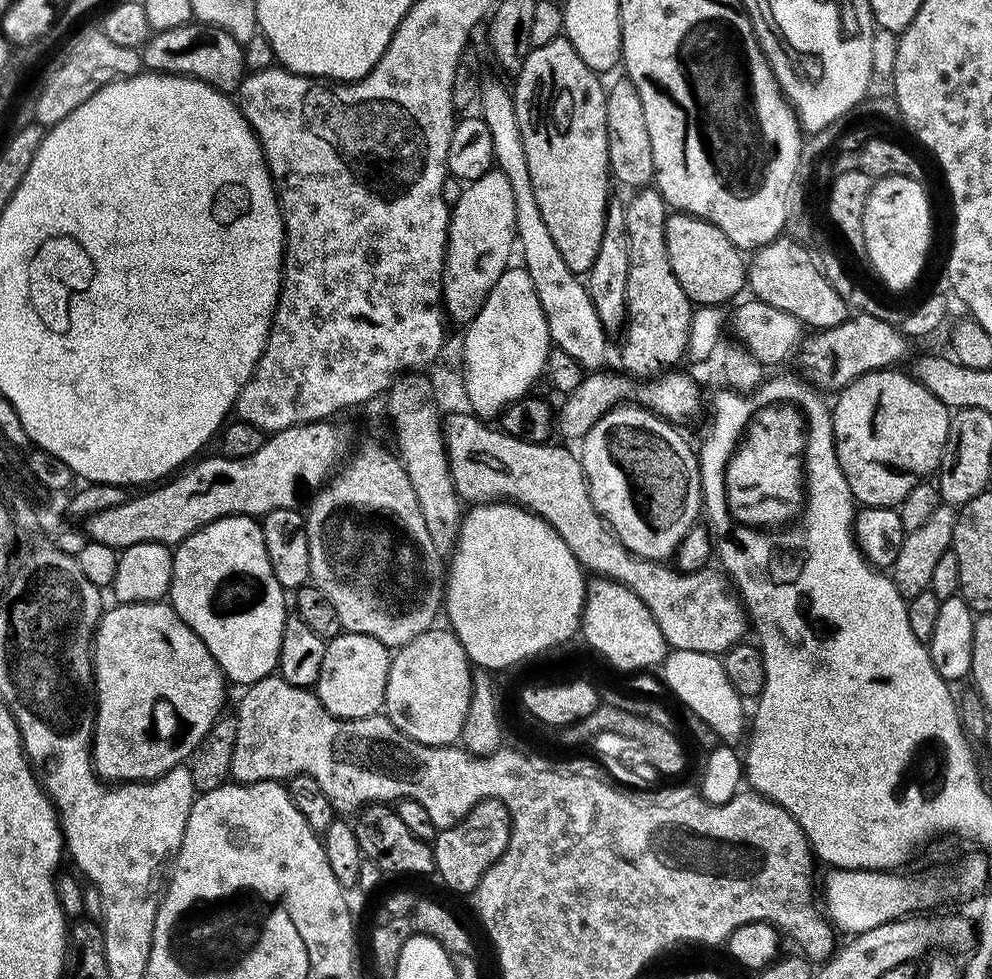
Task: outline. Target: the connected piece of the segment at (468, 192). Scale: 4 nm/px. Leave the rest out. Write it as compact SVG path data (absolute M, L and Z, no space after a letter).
M493 170L482 174L482 178L471 181L465 187L462 198L458 198L456 204L451 205L450 215L448 217L448 245L446 246L446 254L444 255L444 299L442 301L444 305L444 310L449 321L452 320L460 326L467 326L471 323L472 319L475 318L475 315L478 314L480 309L482 309L483 304L486 302L487 295L490 294L490 290L493 290L494 284L498 282L498 278L502 277L504 271L510 267L510 261L512 252L514 256L514 245L517 243L516 239L516 223L514 222L514 194L510 190L510 181L506 178L506 174L502 174L498 170Z

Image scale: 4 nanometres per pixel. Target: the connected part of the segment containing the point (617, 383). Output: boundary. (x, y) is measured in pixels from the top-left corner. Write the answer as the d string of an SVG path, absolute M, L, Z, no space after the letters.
M669 370L640 383L619 371L616 371L617 373L604 371L589 371L584 380L578 382L578 387L563 397L564 405L558 408L554 428L557 433L561 432L565 436L565 438L563 437L565 441L579 442L583 440L585 434L594 426L594 422L598 422L598 418L602 418L607 412L611 412L613 408L618 408L625 402L635 402L639 407L649 409L656 415L663 416L669 422L692 420L700 412L702 388L687 371Z

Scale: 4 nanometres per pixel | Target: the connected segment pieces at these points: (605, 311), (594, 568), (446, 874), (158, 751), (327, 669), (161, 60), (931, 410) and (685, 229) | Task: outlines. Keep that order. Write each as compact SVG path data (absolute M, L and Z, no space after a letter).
M609 199L606 222L602 230L602 242L594 266L586 274L586 287L594 310L598 310L598 322L602 324L609 337L616 338L623 333L628 323L626 306L626 278L630 278L630 234L626 234L626 210L621 201Z
M472 412L449 415L443 421L443 433L452 471L452 482L461 501L471 502L473 505L511 502L540 516L560 535L562 542L566 542L566 546L572 551L585 573L618 582L626 586L626 590L642 598L646 610L654 614L654 622L658 622L658 630L662 630L662 638L668 643L669 649L723 654L745 639L744 631L749 631L750 621L744 611L744 601L741 600L736 585L728 579L727 575L716 566L693 572L681 572L671 567L668 569L667 563L646 560L626 550L626 546L622 546L620 539L600 517L598 510L594 510L579 455L573 449L571 452L570 449L563 448L563 446L568 447L563 443L560 443L561 445L552 444L553 442L535 444L519 440L500 431L499 427L481 420Z
M479 800L475 806L467 812L454 826L441 828L437 831L436 838L432 844L432 863L435 875L440 875L440 880L452 892L475 893L478 882L482 882L482 874L502 858L506 846L510 842L512 833L512 819L508 808L501 800Z
M117 603L115 607L109 607L101 615L92 641L92 766L97 776L105 782L157 780L162 774L181 767L198 742L206 738L210 726L220 719L225 711L226 677L210 650L206 650L202 638L198 638L198 634L194 634L194 630L182 622L171 603Z
M341 632L326 646L314 691L327 712L343 720L377 715L385 700L391 651L376 638L353 632Z
M201 22L174 26L174 30L153 32L142 49L142 64L149 72L164 72L167 76L189 76L201 80L219 92L236 94L244 81L244 45L224 28Z
M881 370L878 372L867 372L862 374L856 380L851 380L844 388L839 389L836 405L831 405L830 415L832 418L832 429L834 430L834 446L836 447L836 457L838 458L838 466L842 466L842 474L846 478L846 486L850 486L850 494L853 501L857 505L865 508L896 508L902 502L902 498L906 498L906 494L910 494L910 490L914 490L914 486L918 486L918 482L929 479L939 469L940 459L944 453L946 446L946 434L950 434L950 422L952 421L950 410L938 398L934 398L934 394L930 394L930 390L926 390L926 386L922 386L916 377L907 371L896 372L900 370Z
M673 211L666 222L666 254L670 258L670 270L678 278L678 286L691 300L693 305L724 306L740 291L746 288L746 260L742 258L741 249L735 248L714 226L697 216L685 212Z

